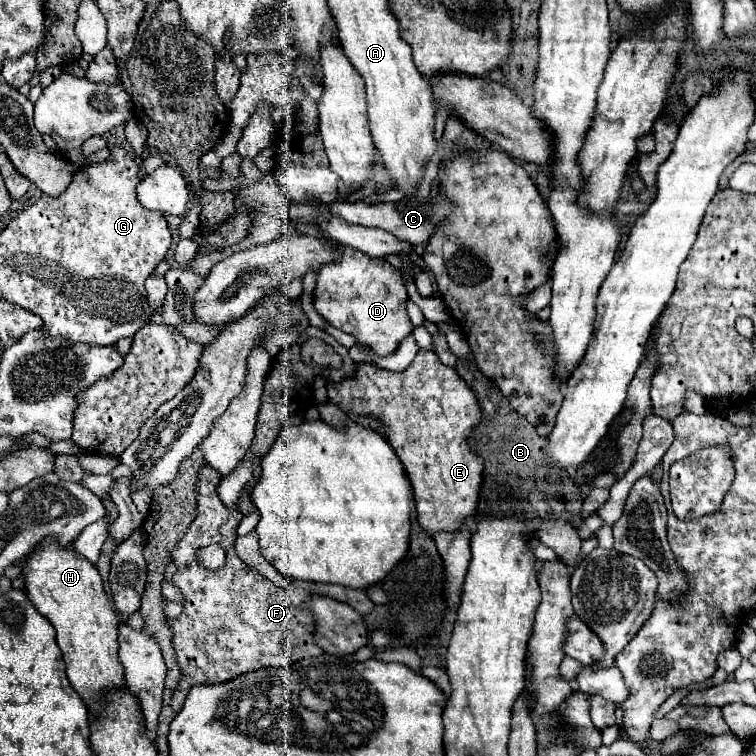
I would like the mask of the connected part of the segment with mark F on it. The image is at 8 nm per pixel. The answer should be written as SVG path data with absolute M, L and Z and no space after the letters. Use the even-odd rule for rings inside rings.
M204 466L200 470L200 482L198 482L198 516L192 522L190 530L186 532L184 540L178 542L178 546L172 552L172 560L178 566L178 572L174 576L174 586L180 588L182 596L184 596L184 610L178 616L178 620L172 620L172 634L174 634L174 654L180 666L180 682L172 694L172 710L178 714L178 710L184 704L184 698L188 694L188 690L194 684L218 684L218 682L226 682L232 680L234 676L242 674L242 672L250 672L250 670L260 670L260 668L268 668L268 666L286 666L292 664L296 660L308 658L308 656L318 656L322 654L322 650L314 644L312 640L312 618L306 616L306 612L302 614L302 610L298 608L308 596L310 592L304 590L302 586L286 586L280 588L272 582L268 582L258 570L246 566L232 550L234 540L236 540L236 528L242 520L242 514L236 508L226 508L218 494L220 476L214 468ZM211 544L221 546L227 553L226 564L218 570L208 570L206 566L202 566L197 560L197 551L202 547ZM292 632L298 640L298 646L294 646L290 652L286 652L284 646L284 636Z

